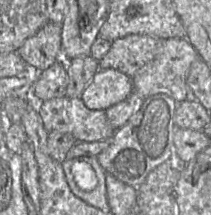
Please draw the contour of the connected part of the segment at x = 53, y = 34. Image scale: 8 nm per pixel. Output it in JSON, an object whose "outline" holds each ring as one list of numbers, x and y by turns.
{"outline":[[54,22,46,23,35,35,29,37,16,51,25,63,33,70,34,79,36,74,47,69,62,56,62,24]]}

